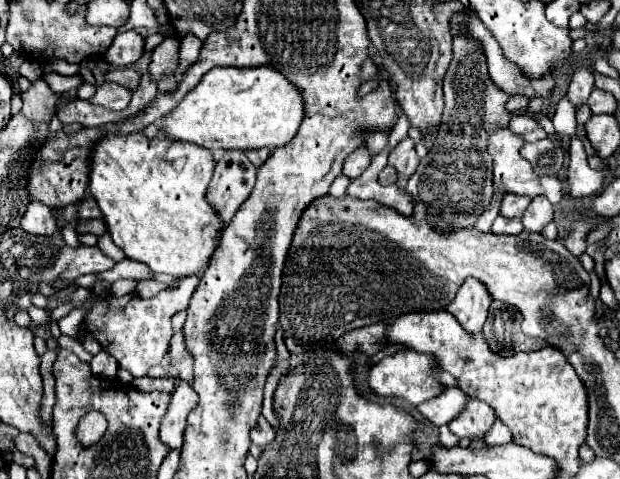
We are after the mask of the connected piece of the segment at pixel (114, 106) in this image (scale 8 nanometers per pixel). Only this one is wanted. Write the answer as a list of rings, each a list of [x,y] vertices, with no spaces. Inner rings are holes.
[[[103,82],[97,86],[97,92],[89,102],[109,110],[125,110],[131,102],[131,96],[133,96],[133,90],[127,86],[121,86],[115,82]]]

